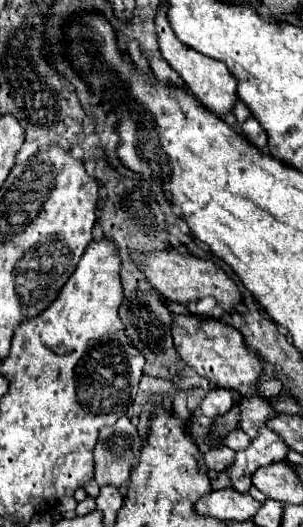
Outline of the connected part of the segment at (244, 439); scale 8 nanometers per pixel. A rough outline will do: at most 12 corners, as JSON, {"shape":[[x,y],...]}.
{"shape":[[231,430],[223,444],[233,450],[247,448],[251,438],[241,430]]}

